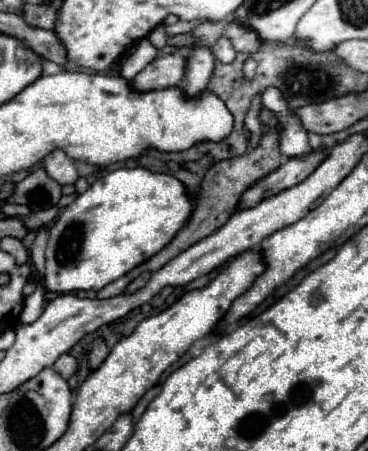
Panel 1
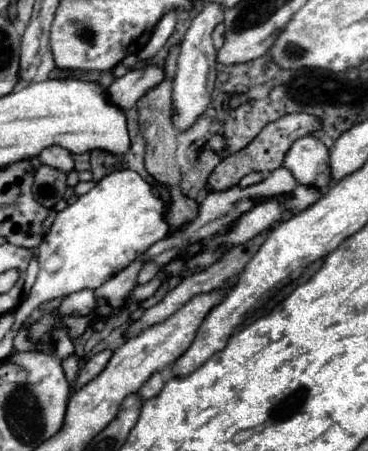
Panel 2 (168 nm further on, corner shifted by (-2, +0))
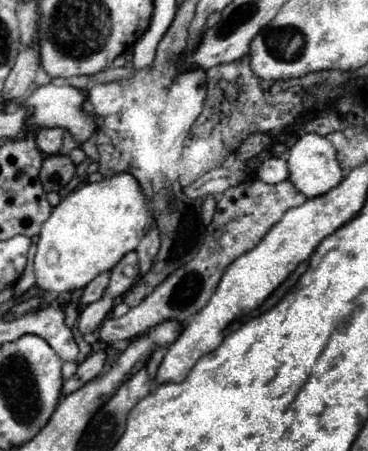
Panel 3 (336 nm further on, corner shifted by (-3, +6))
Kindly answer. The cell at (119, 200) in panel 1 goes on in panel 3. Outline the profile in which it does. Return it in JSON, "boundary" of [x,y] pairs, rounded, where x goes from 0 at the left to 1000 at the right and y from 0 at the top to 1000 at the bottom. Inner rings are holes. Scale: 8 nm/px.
{"boundary":[[[321,384],[272,406],[234,406],[168,441],[114,499],[92,565],[98,632],[136,650],[190,650],[234,636],[261,610],[304,596],[348,557],[364,557],[391,525],[402,490],[397,437],[375,401]]]}

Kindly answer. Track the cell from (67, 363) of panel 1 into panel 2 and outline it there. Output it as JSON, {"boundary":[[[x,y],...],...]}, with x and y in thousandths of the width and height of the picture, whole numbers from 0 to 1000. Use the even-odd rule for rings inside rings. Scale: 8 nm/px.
{"boundary":[[[193,787],[193,796],[171,796],[166,809],[171,809],[171,823],[177,823],[182,840],[188,845],[204,845],[209,840],[209,827],[215,827],[215,800],[209,800],[209,792]]]}

